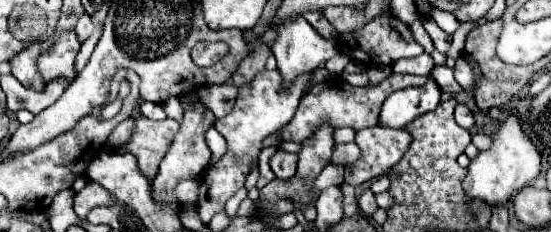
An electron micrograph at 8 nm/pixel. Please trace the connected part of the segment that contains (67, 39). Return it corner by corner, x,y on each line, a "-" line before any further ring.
66,30
54,40
54,44
48,50
44,50
38,56
38,72
46,84
54,78
66,78
68,82
76,78
74,60
80,52
80,46
82,42
78,40
76,32

